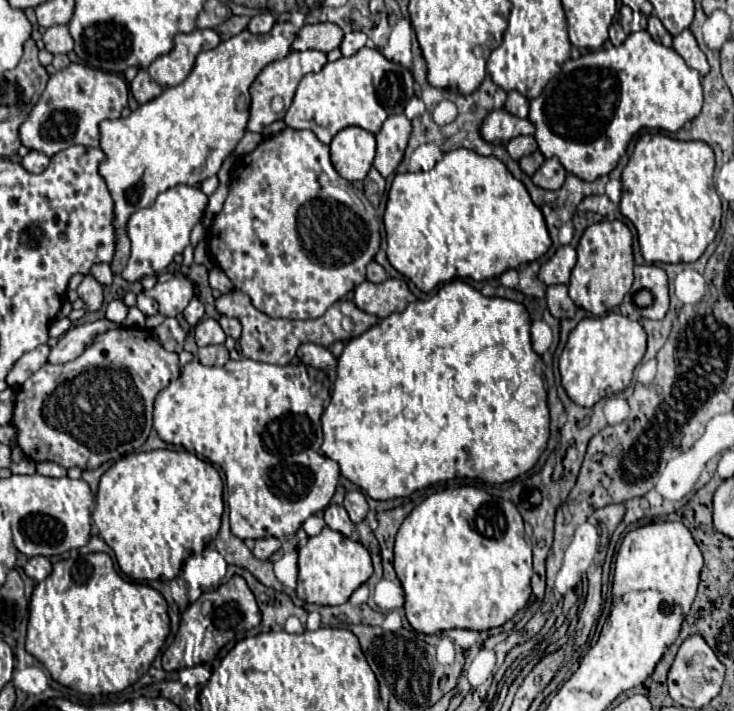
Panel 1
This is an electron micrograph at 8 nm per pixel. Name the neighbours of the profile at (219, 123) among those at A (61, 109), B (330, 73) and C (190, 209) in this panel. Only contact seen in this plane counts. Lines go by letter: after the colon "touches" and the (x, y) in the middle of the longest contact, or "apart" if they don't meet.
A: touches (99, 130)
B: apart
C: touches (146, 207)

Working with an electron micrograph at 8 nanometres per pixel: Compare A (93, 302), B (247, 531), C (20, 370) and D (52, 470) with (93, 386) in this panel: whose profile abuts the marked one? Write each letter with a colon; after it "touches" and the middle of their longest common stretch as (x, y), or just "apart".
A: apart
B: touches (157, 394)
C: touches (31, 375)
D: touches (52, 461)

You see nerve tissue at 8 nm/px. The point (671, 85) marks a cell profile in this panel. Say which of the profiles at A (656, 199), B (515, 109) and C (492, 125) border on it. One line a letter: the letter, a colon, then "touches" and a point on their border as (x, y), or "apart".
A: touches (654, 130)
B: touches (528, 109)
C: touches (533, 125)

